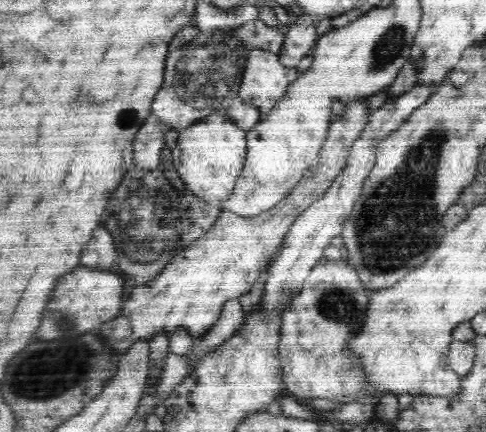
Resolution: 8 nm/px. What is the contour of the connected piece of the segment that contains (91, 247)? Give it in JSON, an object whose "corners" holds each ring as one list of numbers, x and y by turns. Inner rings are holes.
{"corners":[[105,228,95,230,91,240,83,248,81,264,91,268,103,268,103,270,111,268,118,257,117,245,114,241,113,236]]}

